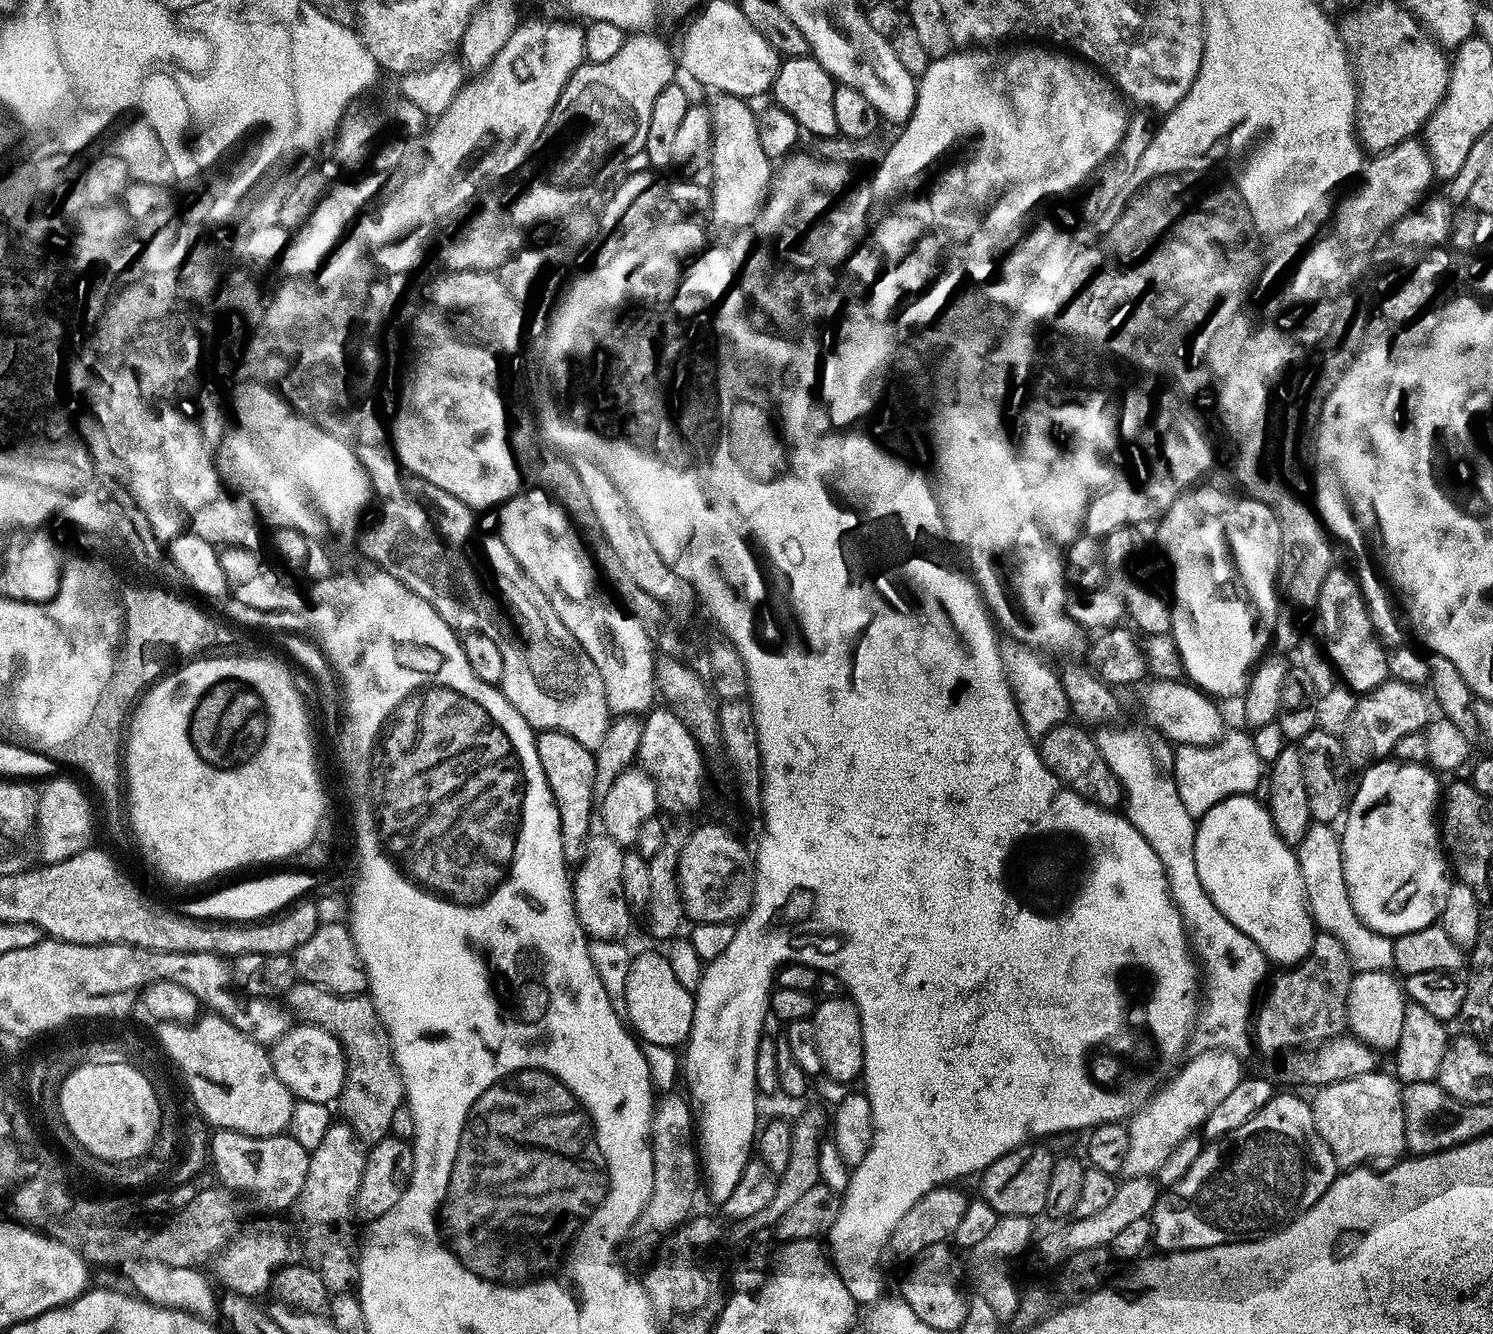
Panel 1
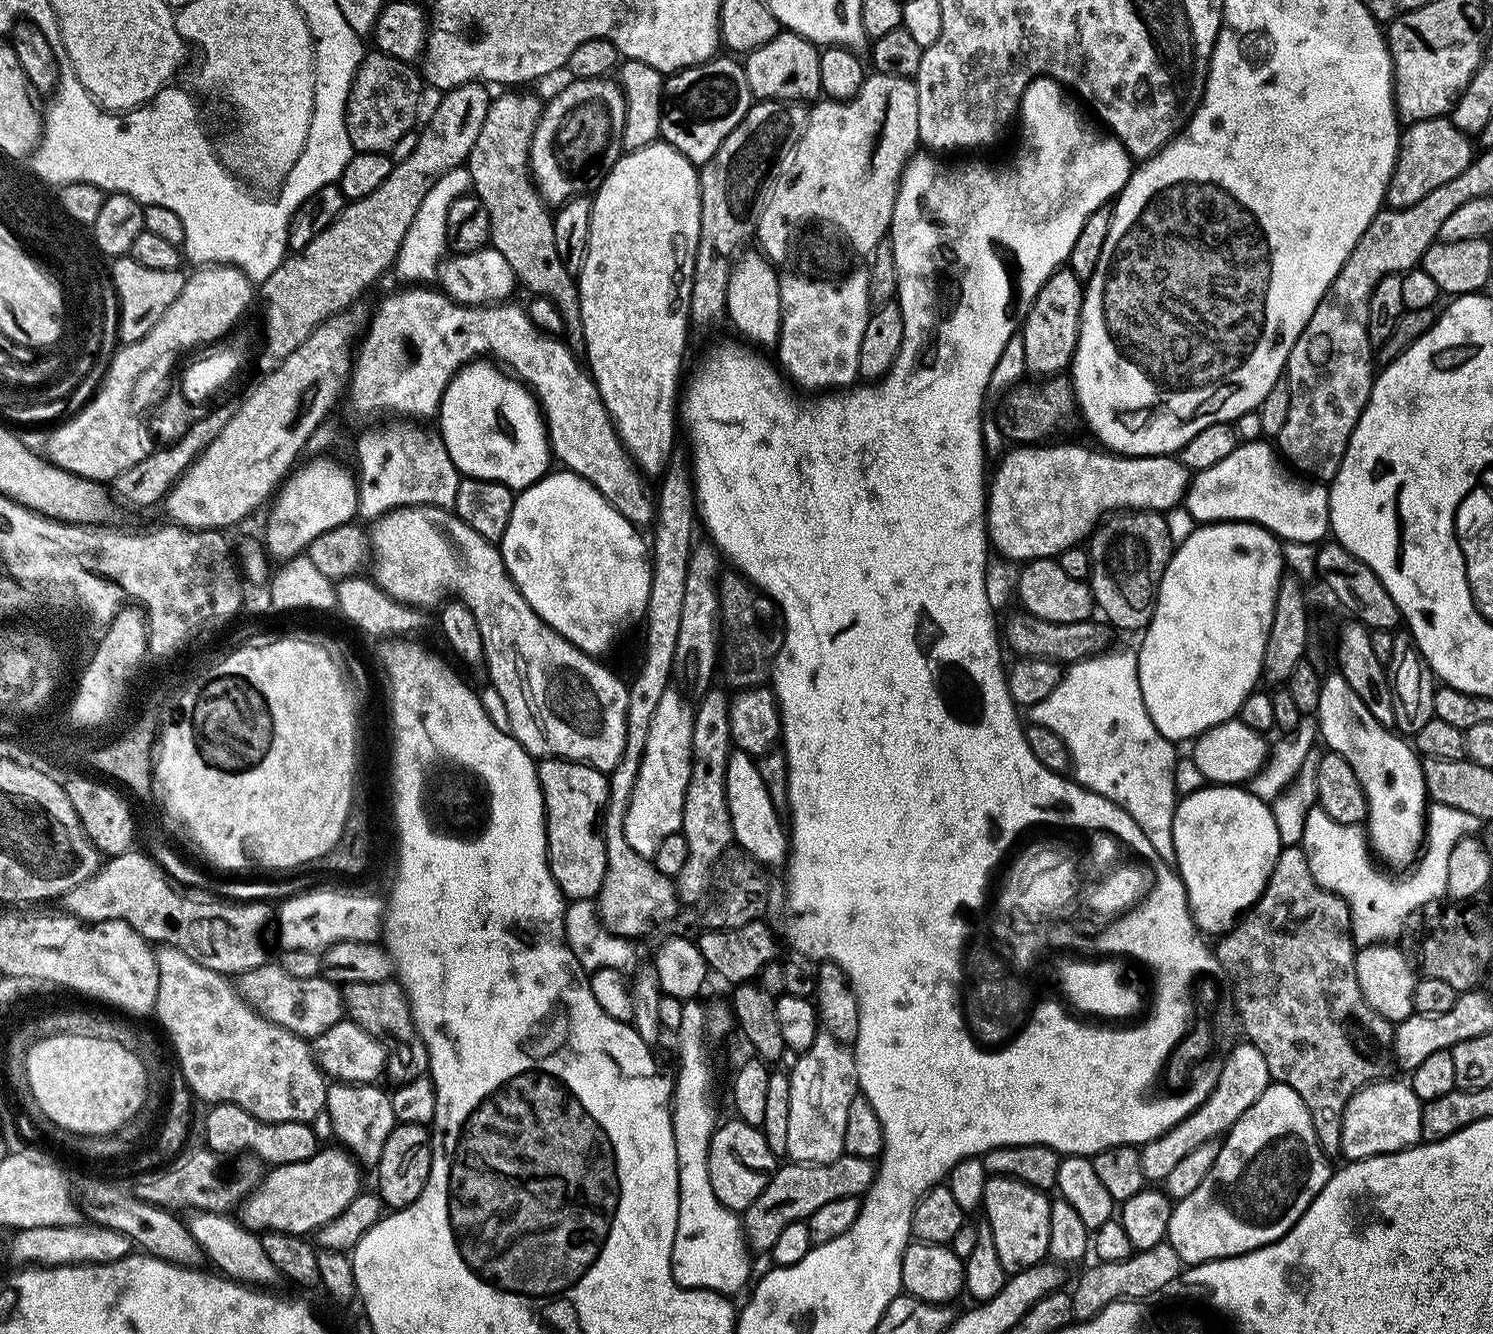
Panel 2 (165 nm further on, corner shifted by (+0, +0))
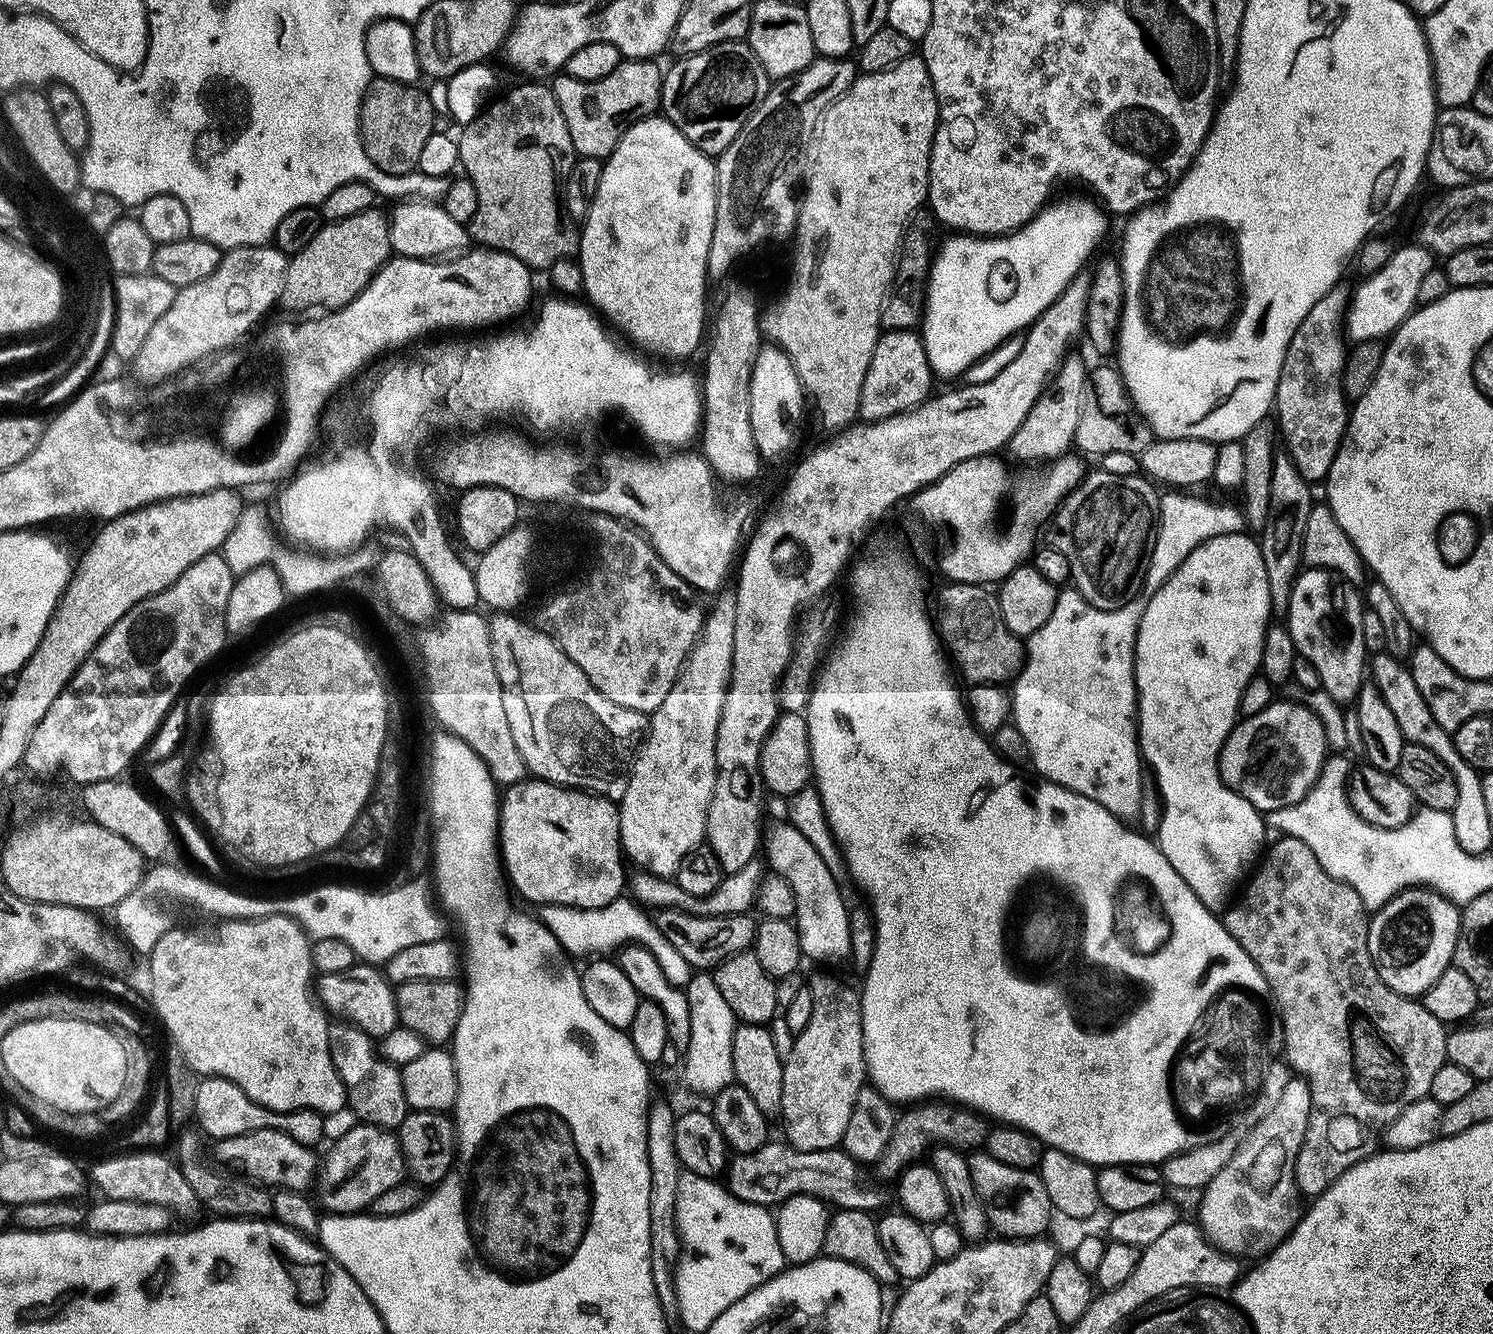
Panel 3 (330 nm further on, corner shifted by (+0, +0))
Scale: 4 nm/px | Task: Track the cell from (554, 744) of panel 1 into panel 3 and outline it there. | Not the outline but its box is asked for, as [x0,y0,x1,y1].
[498,778,626,910]

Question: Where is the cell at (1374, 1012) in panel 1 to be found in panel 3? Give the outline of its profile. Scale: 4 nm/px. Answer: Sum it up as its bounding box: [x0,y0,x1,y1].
[1368,887,1461,998]

